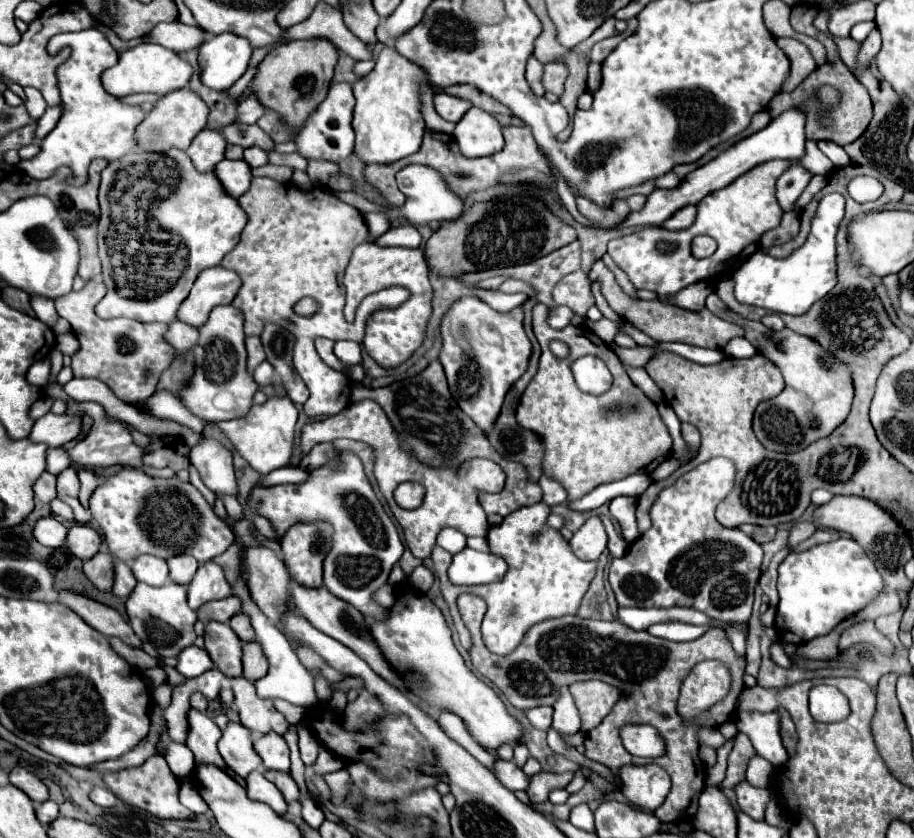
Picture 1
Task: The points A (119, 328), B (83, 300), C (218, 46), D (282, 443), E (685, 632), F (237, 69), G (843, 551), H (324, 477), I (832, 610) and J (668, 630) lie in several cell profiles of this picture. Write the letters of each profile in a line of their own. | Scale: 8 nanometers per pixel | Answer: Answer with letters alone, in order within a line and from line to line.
A B
C F
D
E J
G I
H

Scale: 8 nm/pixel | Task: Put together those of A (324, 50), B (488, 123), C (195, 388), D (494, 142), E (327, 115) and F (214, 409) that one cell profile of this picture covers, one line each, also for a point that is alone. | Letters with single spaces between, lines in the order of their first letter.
A
B D
C F
E

